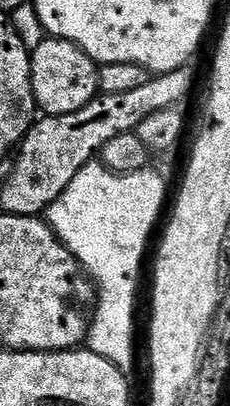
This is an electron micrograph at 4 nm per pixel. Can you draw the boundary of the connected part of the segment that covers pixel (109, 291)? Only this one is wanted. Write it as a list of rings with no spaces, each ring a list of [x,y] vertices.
[[[102,162],[86,164],[45,213],[46,223],[75,255],[80,269],[99,291],[99,305],[93,308],[86,347],[113,362],[125,374],[131,374],[135,368],[135,291],[139,288],[139,267],[167,196],[167,184],[153,168],[118,173]]]

